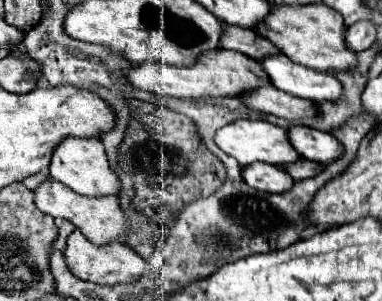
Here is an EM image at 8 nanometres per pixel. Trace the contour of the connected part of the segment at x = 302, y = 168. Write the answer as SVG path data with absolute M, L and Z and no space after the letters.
M302 158L302 160L294 162L294 164L284 166L284 170L286 170L286 172L290 172L290 176L292 176L294 180L306 180L306 178L310 178L310 176L320 174L320 172L324 170L324 166L322 166L322 164L318 164L318 162L312 162L312 160Z

